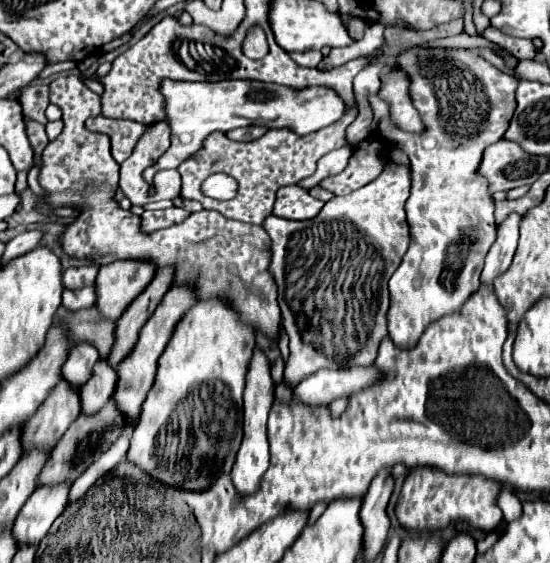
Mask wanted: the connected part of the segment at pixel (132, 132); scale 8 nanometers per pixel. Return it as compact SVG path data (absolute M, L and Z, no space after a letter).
M103 116L89 118L85 126L87 130L101 132L111 138L111 154L119 164L131 154L135 142L139 140L139 134L143 134L145 130L145 126L139 122L121 120L121 118L103 118Z

